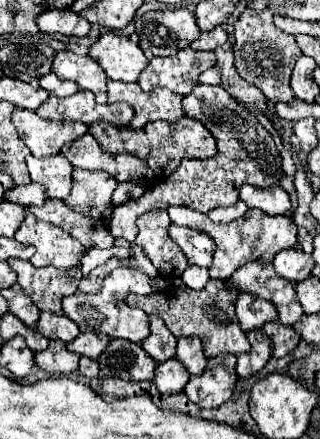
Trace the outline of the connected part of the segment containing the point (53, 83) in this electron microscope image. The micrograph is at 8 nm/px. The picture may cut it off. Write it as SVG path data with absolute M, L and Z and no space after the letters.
M49 73L49 75L41 77L39 79L39 85L43 89L47 89L51 95L57 95L57 97L71 97L73 93L77 93L77 83L63 81L55 73Z

